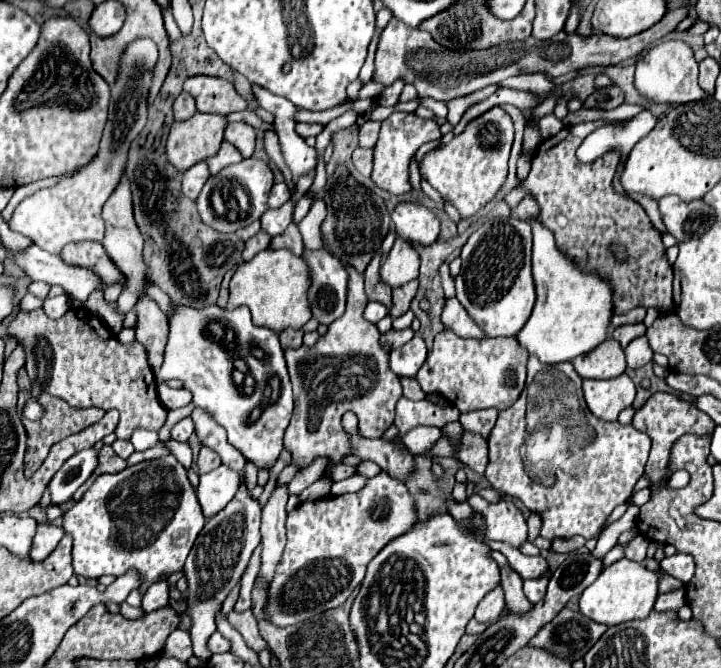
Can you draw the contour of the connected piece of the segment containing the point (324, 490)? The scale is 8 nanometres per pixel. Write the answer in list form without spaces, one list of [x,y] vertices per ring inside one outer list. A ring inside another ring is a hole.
[[[320,478],[315,483],[303,490],[299,495],[299,505],[307,501],[313,501],[330,493],[333,481],[328,478]]]

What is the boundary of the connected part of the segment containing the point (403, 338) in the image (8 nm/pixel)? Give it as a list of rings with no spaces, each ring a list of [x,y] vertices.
[[[391,329],[391,331],[383,333],[383,335],[379,337],[379,341],[381,341],[381,345],[383,345],[385,349],[395,349],[395,347],[401,347],[403,343],[407,343],[413,335],[415,335],[415,333],[413,333],[411,329],[403,329],[403,331]]]

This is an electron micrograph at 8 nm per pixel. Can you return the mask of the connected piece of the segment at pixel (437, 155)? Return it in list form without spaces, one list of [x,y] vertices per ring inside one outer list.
[[[501,107],[475,117],[461,135],[455,135],[447,145],[425,153],[419,171],[421,177],[453,205],[461,219],[477,215],[489,201],[495,199],[507,179],[507,161],[513,143],[513,121]]]

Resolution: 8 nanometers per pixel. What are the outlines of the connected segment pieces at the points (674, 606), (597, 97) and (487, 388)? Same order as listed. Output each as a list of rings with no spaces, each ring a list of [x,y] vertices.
[[[682,588],[668,593],[659,594],[654,605],[654,610],[657,612],[677,612],[687,603],[687,598],[685,600],[685,593],[687,597],[687,591]]]
[[[603,87],[583,101],[583,109],[615,109],[621,103],[623,91],[619,87]]]
[[[443,329],[435,335],[431,357],[427,357],[419,369],[417,381],[425,393],[443,393],[445,399],[461,413],[487,407],[501,411],[511,407],[525,387],[527,357],[527,351],[517,343],[515,337],[463,339],[451,329]]]

